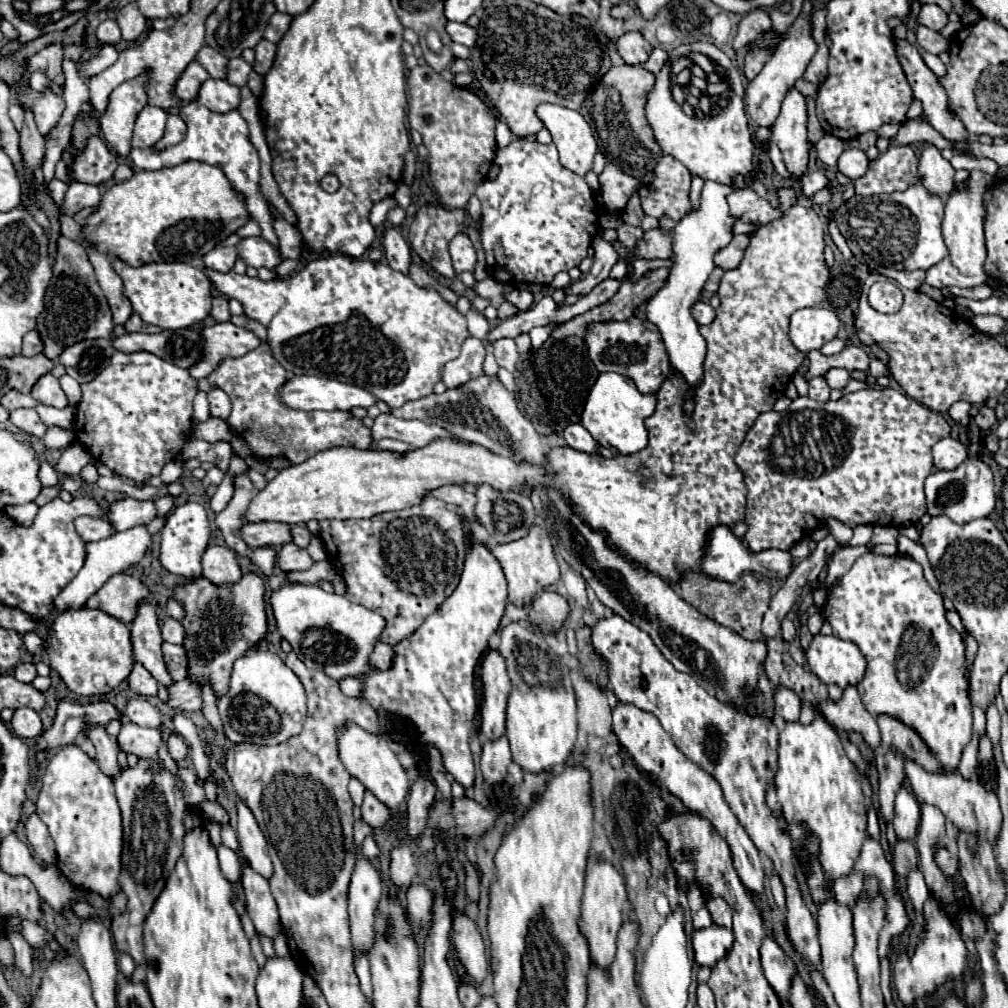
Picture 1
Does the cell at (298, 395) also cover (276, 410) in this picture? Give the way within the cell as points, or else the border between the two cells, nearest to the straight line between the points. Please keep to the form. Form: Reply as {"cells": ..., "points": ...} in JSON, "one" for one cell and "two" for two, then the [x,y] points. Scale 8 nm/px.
{"cells":"two","points":[[290,375],[290,379],[284,383],[280,393],[284,405],[287,405],[290,409],[352,412]]}

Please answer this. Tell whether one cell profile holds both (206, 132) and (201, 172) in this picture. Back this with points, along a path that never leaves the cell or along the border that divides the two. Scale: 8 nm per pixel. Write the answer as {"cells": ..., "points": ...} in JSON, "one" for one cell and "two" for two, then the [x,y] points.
{"cells":"two","points":[[162,169],[181,165],[189,160],[205,161],[210,163],[210,165],[221,167],[226,177],[228,177],[237,190]]}

